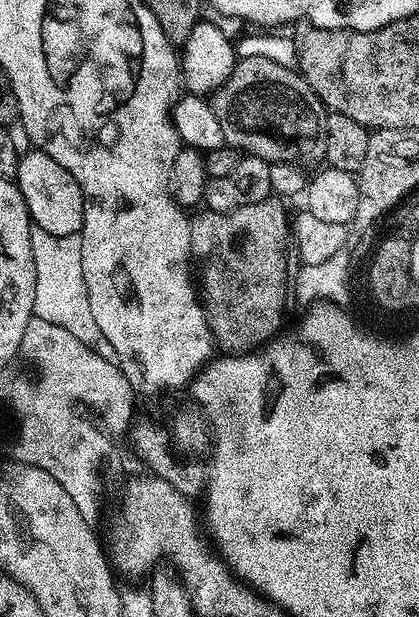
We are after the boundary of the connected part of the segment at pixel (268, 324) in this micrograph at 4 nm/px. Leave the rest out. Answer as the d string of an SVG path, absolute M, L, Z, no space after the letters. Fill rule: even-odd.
M271 198L252 202L252 206L240 206L234 212L202 210L190 221L190 250L196 261L202 309L206 312L210 333L214 335L214 343L219 349L234 354L250 354L279 335L286 292L288 296L285 272L288 216L286 220L286 208L281 203L285 204L281 199Z

